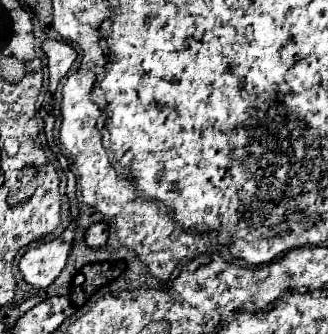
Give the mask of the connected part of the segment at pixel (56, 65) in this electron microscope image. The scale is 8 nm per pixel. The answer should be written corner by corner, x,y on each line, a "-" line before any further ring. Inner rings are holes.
47,39
43,43
43,51
49,61
49,93
55,93
59,81
69,73
77,59
77,51
65,43
65,41
55,41

